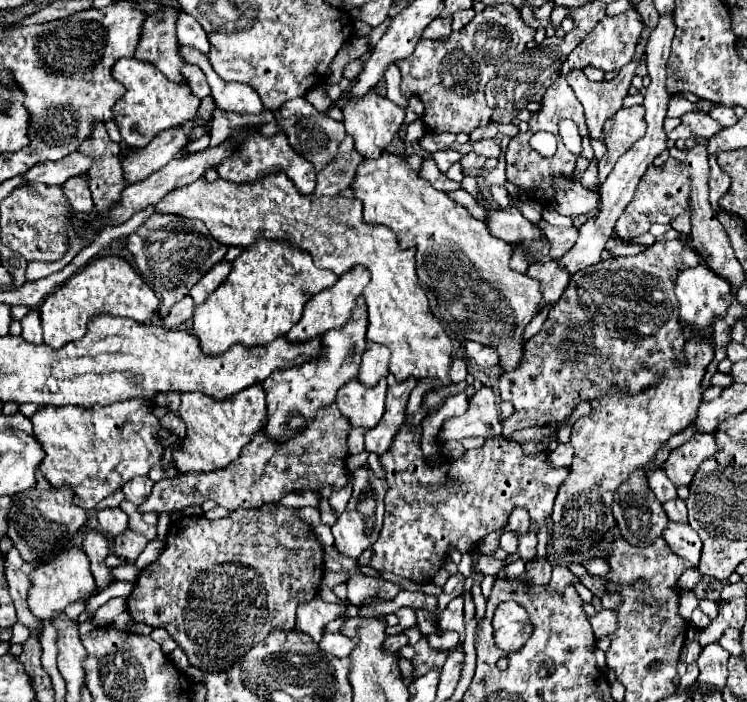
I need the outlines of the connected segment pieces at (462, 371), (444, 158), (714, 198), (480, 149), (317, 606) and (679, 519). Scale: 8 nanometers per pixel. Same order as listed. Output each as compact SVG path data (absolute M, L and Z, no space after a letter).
M461 359L453 361L453 363L451 363L449 377L451 377L451 381L453 381L453 383L459 383L459 381L463 381L463 379L467 377L467 367L465 367L465 361L461 361Z
M443 149L443 151L437 151L433 155L433 159L435 159L437 167L441 169L441 173L447 173L447 169L461 159L461 153L455 151L455 149Z
M709 154L709 165L711 165L711 175L709 175L709 201L713 205L713 209L719 213L719 199L725 195L725 191L729 189L729 183L731 179L719 169L717 165L717 157Z
M481 139L481 141L469 141L471 151L485 155L485 157L499 157L499 145L495 139Z
M315 595L315 599L299 605L299 609L297 609L297 627L295 629L299 633L307 633L315 643L319 643L319 639L323 635L323 627L331 619L337 619L343 611L345 611L345 605L325 603L319 595Z
M675 499L675 501L667 501L667 503L663 503L663 509L665 509L665 513L667 513L667 517L671 519L671 521L675 521L675 523L689 523L687 521L687 505L685 505L685 501L683 499Z

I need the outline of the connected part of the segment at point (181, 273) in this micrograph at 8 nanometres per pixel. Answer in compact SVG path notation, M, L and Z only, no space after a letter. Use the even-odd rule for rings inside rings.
M153 213L135 233L131 233L127 247L135 257L135 265L143 281L147 281L161 301L161 317L165 317L171 305L185 297L215 263L223 261L227 253L227 245L219 245L203 225L191 225L185 217L175 217L173 213Z

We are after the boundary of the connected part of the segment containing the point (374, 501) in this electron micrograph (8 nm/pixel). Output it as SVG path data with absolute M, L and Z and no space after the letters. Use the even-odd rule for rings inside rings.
M359 467L357 471L353 471L351 481L353 481L353 495L347 503L347 509L337 519L337 523L331 527L331 531L333 531L333 537L335 537L337 549L341 553L357 559L361 555L361 551L371 547L379 537L379 529L383 525L383 515L385 515L383 499L385 499L385 493L387 493L387 481L379 479L369 467Z

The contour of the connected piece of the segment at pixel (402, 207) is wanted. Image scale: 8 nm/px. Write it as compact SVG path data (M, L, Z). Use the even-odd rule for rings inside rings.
M381 153L379 159L365 159L357 169L357 179L353 181L355 197L363 201L363 219L367 223L377 223L389 227L403 247L415 247L417 251L417 277L423 285L427 285L439 303L439 313L449 329L459 339L471 339L481 345L493 345L499 353L499 367L503 371L511 371L519 367L525 353L523 331L539 313L541 289L539 281L531 279L525 273L517 273L511 269L509 261L513 255L513 247L497 237L487 233L487 223L473 219L461 205L451 201L447 193L431 187L429 181L421 179L409 163L393 153Z

